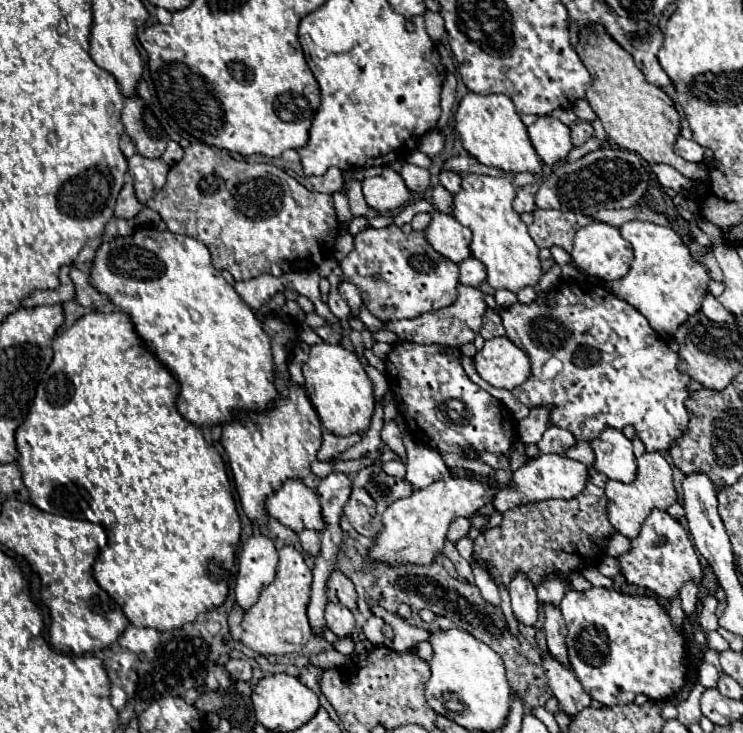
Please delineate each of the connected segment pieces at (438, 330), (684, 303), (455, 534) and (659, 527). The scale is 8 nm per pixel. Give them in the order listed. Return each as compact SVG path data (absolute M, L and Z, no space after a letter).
M458 286L458 298L454 304L440 308L440 310L432 310L432 312L424 312L418 318L412 320L392 320L392 322L384 322L384 330L394 332L400 340L406 342L416 342L416 344L440 344L440 346L450 346L450 348L462 348L466 344L470 344L474 340L474 336L478 334L480 326L482 326L482 314L486 310L486 302L484 302L484 294L478 288L472 286Z
M630 220L620 226L620 232L634 246L634 262L624 278L608 284L608 290L644 314L654 332L672 336L690 314L700 310L708 272L702 262L694 262L688 246L670 226Z
M456 518L456 520L450 524L450 530L448 530L446 538L448 538L450 542L456 542L458 538L466 536L468 530L470 530L470 524L466 524L466 518Z
M658 508L650 512L650 516L640 528L640 534L630 540L630 550L616 556L616 560L620 564L624 578L630 584L644 586L652 590L656 596L670 600L678 594L678 590L686 580L694 580L696 584L700 584L702 578L702 568L696 550L688 538L688 530L666 510L658 510Z

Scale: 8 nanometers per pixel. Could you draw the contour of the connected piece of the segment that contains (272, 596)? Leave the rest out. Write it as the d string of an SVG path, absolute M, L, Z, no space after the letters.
M284 546L280 552L280 562L276 570L276 578L270 586L260 592L260 598L254 606L250 606L242 620L242 638L240 642L262 656L282 656L290 652L298 652L306 646L312 636L312 628L308 624L306 608L310 602L310 586L312 572L304 564L302 554L294 546Z

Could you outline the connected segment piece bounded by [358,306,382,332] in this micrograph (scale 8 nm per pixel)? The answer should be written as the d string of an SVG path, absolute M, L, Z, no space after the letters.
M362 306L360 308L360 312L358 312L358 318L364 322L364 326L370 330L370 332L376 332L376 330L380 330L382 328L382 320L378 320L366 306Z

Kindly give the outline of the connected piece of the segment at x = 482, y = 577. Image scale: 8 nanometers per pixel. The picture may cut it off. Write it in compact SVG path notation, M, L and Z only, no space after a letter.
M472 564L472 572L474 572L474 582L480 588L482 596L486 598L486 602L494 602L494 606L500 604L500 594L498 594L498 586L496 582L490 578L490 574L486 572L486 568L482 568L480 564Z

